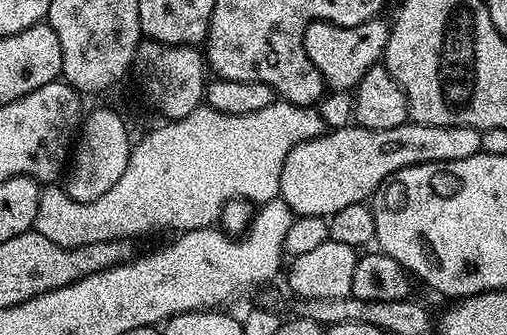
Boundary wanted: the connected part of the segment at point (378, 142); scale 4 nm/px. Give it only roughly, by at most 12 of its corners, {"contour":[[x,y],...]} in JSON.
{"contour":[[408,120],[288,152],[280,198],[326,218],[400,168],[468,160],[482,131]]}

